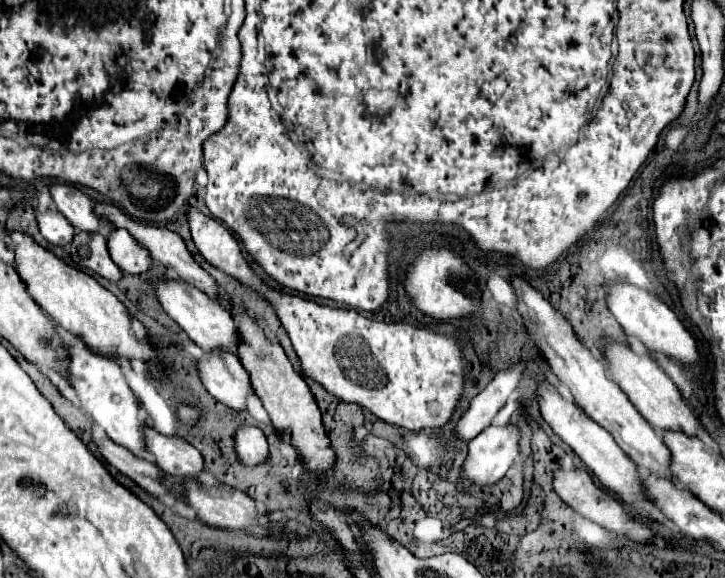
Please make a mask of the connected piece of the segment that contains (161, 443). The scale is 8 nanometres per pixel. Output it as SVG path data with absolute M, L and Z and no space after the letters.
M153 428L143 430L145 452L149 452L155 464L165 470L169 476L185 478L185 476L199 476L203 470L203 456L197 448L185 442L179 436L163 436Z

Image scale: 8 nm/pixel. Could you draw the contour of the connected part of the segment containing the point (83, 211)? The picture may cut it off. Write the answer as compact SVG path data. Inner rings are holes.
M51 184L49 192L57 210L73 224L75 230L101 234L109 234L111 230L115 230L103 218L97 218L93 214L91 198L87 198L79 188L71 184Z

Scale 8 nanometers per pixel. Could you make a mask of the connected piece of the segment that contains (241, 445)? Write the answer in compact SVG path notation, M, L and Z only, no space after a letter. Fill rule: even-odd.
M241 426L235 432L235 454L243 466L259 466L269 458L265 434L257 426Z

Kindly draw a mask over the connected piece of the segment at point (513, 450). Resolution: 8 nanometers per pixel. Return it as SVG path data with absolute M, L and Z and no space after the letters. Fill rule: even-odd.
M487 426L477 438L469 442L461 478L473 486L499 482L519 456L517 442L519 430L515 426Z

